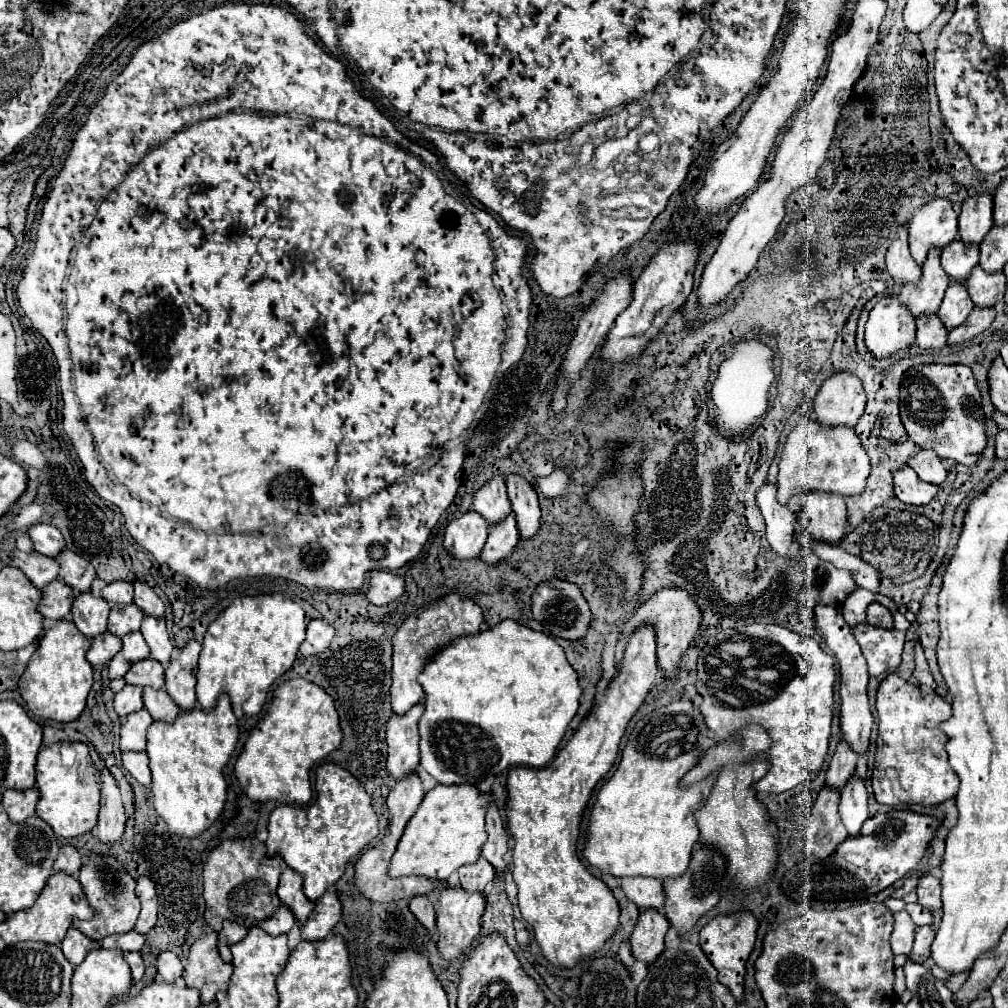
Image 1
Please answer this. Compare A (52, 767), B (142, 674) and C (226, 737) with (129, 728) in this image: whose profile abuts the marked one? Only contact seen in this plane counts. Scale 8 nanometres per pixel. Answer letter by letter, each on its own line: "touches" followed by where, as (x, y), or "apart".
A: apart
B: apart
C: touches (146, 735)

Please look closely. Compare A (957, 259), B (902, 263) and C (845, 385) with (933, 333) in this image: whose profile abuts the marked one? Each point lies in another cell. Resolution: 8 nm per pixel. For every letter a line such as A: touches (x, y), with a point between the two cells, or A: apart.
A: apart
B: apart
C: apart

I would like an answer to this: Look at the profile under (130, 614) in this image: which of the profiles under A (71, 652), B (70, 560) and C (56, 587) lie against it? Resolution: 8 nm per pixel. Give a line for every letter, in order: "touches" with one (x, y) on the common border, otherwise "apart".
A: apart
B: apart
C: apart

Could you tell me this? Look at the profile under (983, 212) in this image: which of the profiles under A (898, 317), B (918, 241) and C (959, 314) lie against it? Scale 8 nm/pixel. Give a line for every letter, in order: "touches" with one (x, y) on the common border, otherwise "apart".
A: apart
B: touches (957, 223)
C: apart

